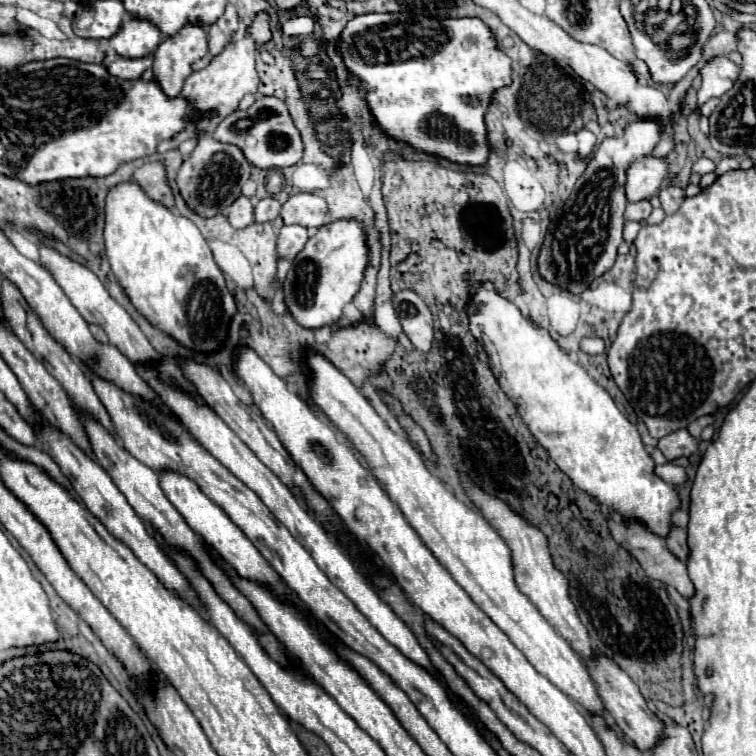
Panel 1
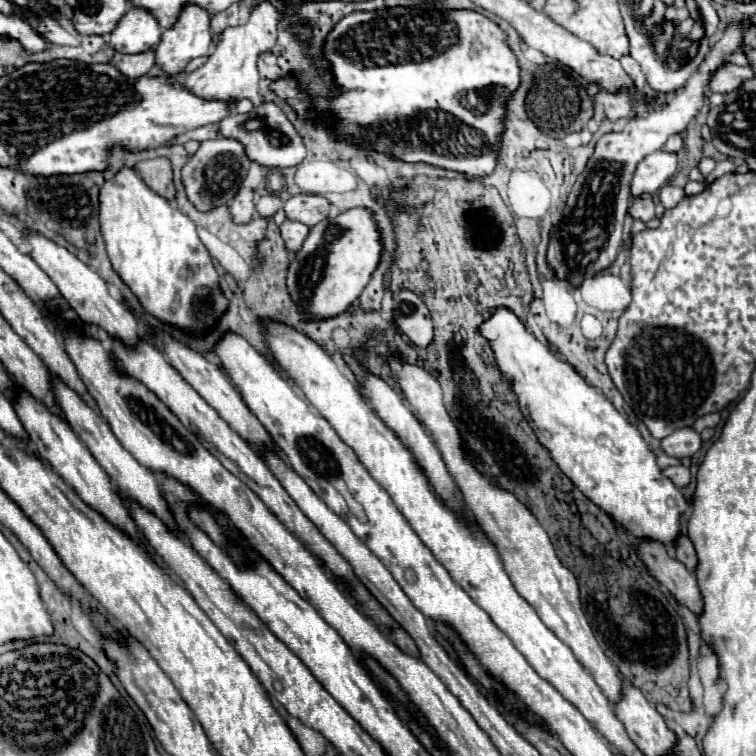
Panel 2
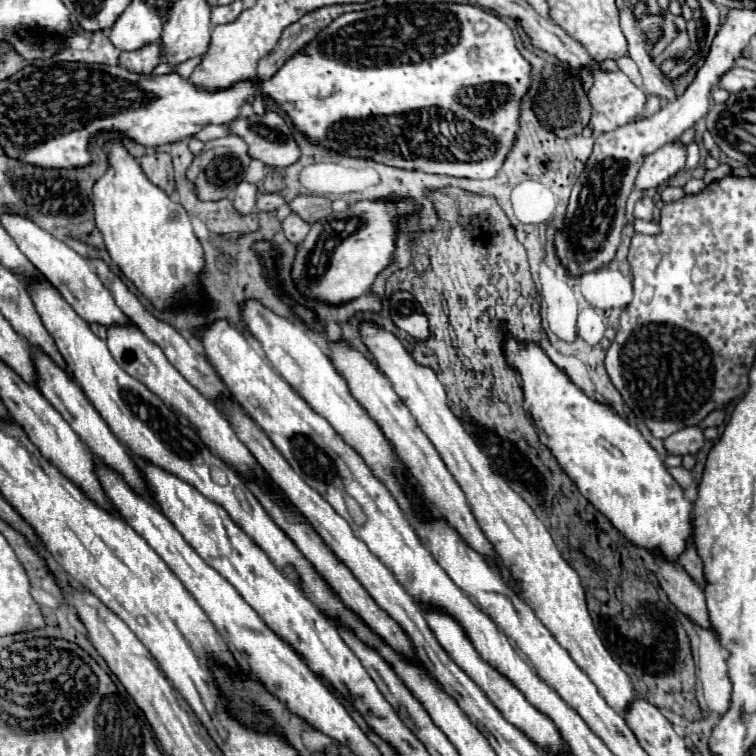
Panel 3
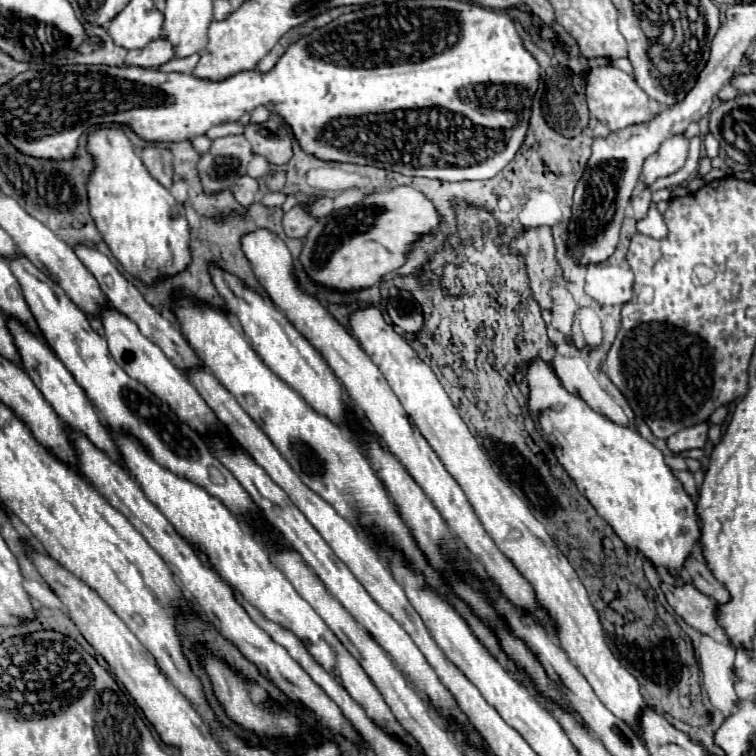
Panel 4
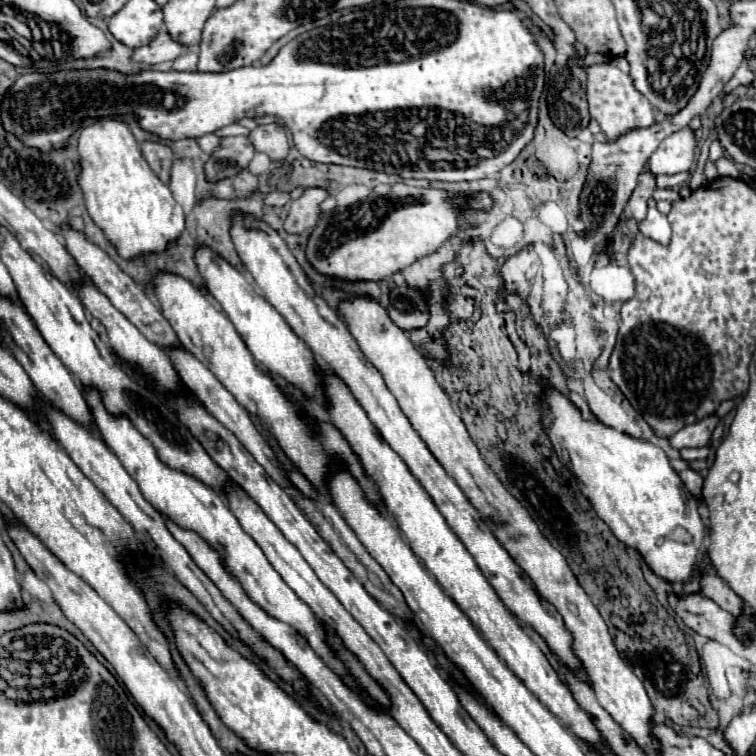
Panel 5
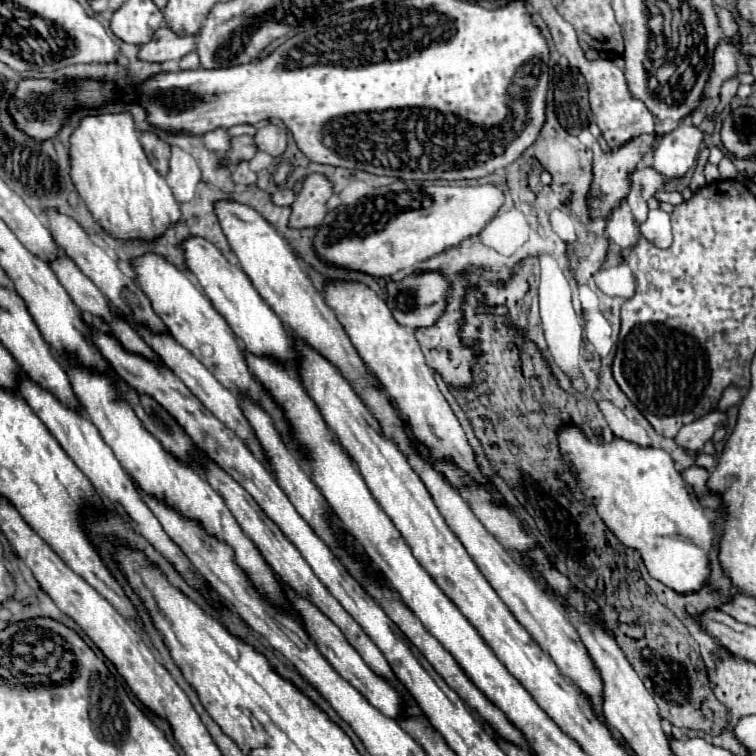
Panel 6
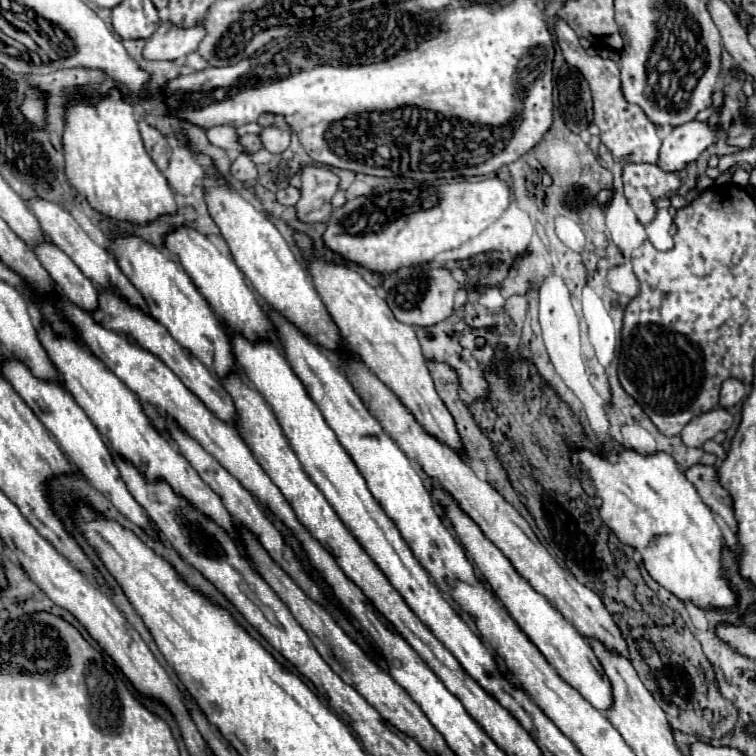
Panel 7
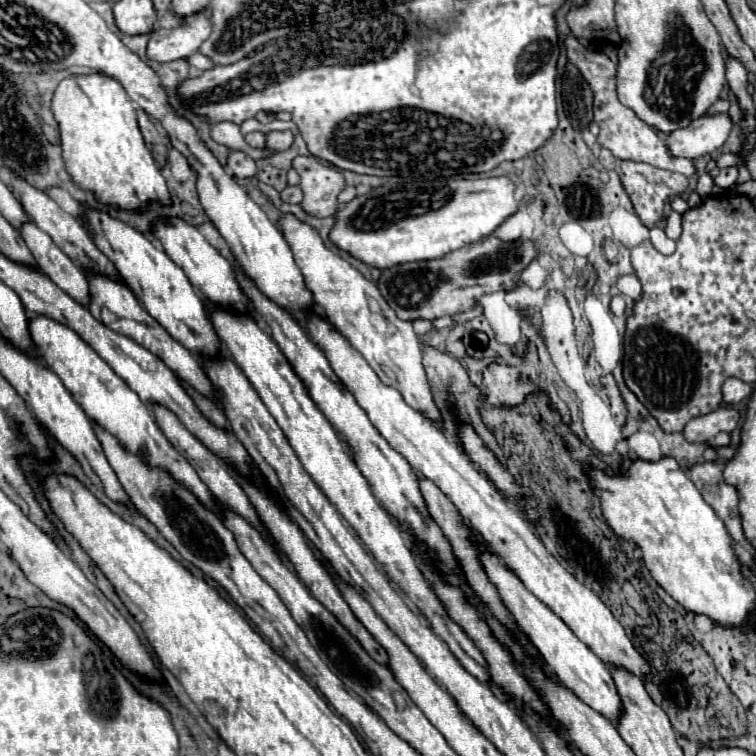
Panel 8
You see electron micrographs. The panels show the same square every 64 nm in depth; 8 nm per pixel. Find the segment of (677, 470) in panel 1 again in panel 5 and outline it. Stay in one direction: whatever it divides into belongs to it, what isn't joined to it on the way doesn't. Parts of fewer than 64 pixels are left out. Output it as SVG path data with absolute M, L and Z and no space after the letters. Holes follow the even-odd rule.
M688 468L688 470L680 472L680 478L682 478L682 482L686 484L686 488L688 488L698 500L702 500L702 482L704 482L704 478L700 476L700 472Z

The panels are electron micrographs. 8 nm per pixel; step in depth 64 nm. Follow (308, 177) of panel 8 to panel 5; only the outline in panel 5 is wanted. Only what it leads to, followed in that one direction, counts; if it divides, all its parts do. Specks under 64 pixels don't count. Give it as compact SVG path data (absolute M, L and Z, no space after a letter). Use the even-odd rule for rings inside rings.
M322 186L304 188L304 194L290 204L288 218L284 222L286 232L290 234L310 234L322 214L320 204L328 198L328 190Z

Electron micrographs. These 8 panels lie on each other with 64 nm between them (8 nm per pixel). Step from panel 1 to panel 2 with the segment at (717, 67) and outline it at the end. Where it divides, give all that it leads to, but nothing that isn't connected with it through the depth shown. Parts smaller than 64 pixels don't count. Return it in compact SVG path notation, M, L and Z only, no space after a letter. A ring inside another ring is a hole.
M728 62L728 66L724 66L724 70L716 70L716 74L712 76L712 82L708 86L712 92L724 94L724 92L732 92L732 90L740 88L740 84L744 84L750 78L754 78L752 68L742 68L742 66Z

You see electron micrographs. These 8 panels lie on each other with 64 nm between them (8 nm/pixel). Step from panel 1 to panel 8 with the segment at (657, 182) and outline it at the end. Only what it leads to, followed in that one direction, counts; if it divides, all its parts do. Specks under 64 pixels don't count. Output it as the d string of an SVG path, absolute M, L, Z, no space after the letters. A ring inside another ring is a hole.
M728 114L704 116L692 122L692 126L672 132L668 136L668 148L672 150L672 154L680 154L694 160L720 150L728 140L730 130L732 118Z

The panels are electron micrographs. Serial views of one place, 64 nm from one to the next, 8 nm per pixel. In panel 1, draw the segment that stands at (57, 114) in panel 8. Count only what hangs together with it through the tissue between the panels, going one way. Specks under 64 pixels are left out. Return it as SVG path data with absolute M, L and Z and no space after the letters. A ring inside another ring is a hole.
M134 180L108 190L104 214L108 262L138 312L194 352L218 350L236 304L196 224L152 200Z

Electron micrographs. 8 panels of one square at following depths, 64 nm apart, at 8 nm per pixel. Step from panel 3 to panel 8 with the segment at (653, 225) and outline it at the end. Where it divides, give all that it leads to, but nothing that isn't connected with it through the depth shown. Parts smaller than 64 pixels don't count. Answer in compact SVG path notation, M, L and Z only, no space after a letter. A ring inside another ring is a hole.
M650 228L650 240L652 240L654 248L656 248L660 254L664 254L664 256L674 254L674 250L676 250L676 242L670 240L670 238L664 234L664 230L660 230L660 228Z

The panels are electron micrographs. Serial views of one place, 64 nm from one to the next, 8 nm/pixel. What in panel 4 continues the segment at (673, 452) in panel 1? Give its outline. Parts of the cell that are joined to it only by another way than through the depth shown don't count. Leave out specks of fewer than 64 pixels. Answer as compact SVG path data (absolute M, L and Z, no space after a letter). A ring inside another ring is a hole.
M702 422L702 424L696 424L696 426L690 426L690 428L684 428L680 432L676 432L674 436L670 436L666 442L668 442L668 448L676 454L680 454L682 450L692 450L692 448L704 448L706 440L708 440L708 428L710 424L708 422Z

